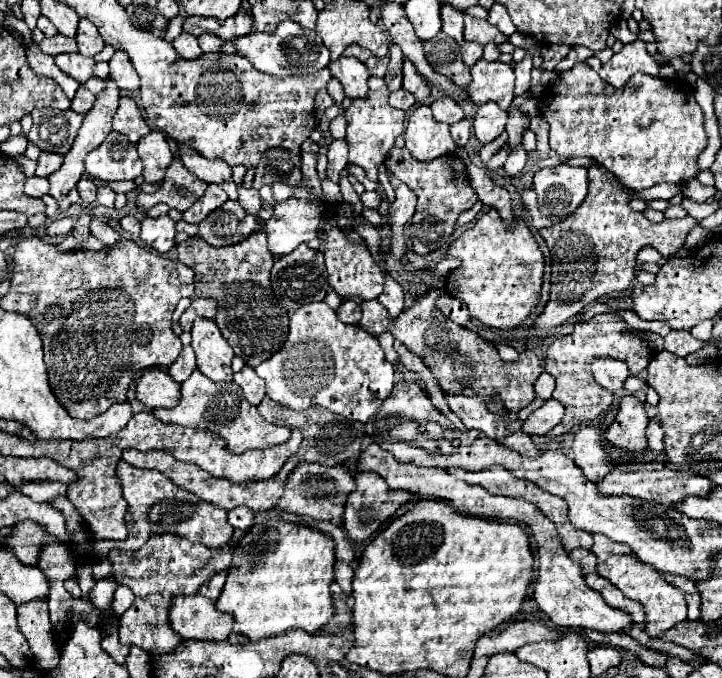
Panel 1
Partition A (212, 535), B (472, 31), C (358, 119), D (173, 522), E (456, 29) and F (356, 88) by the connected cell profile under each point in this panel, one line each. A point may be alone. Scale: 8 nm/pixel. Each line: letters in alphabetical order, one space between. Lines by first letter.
A D
B
C
E
F

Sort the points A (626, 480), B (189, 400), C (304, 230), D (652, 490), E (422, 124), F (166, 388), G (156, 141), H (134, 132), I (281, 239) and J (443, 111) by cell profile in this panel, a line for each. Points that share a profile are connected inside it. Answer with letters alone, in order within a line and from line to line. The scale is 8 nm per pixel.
A D
B
C I
E
F
G
H
J

